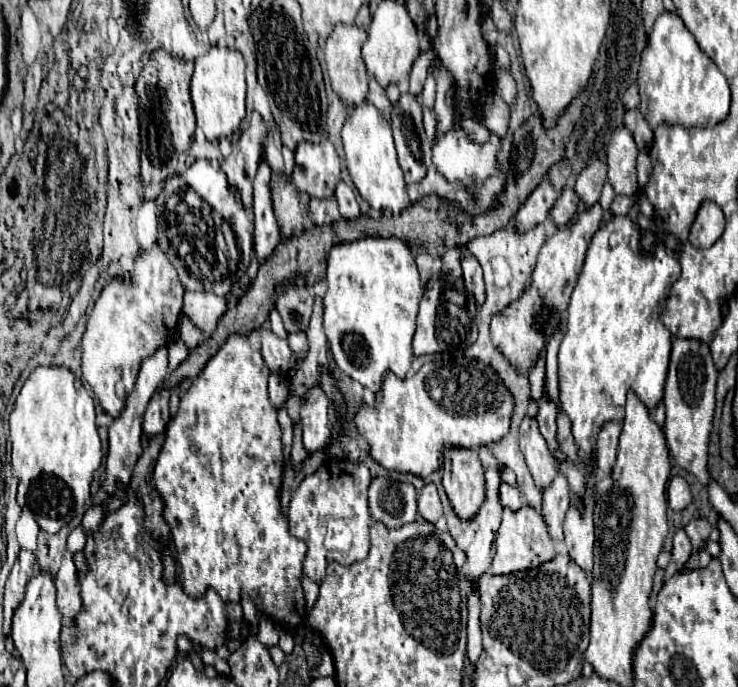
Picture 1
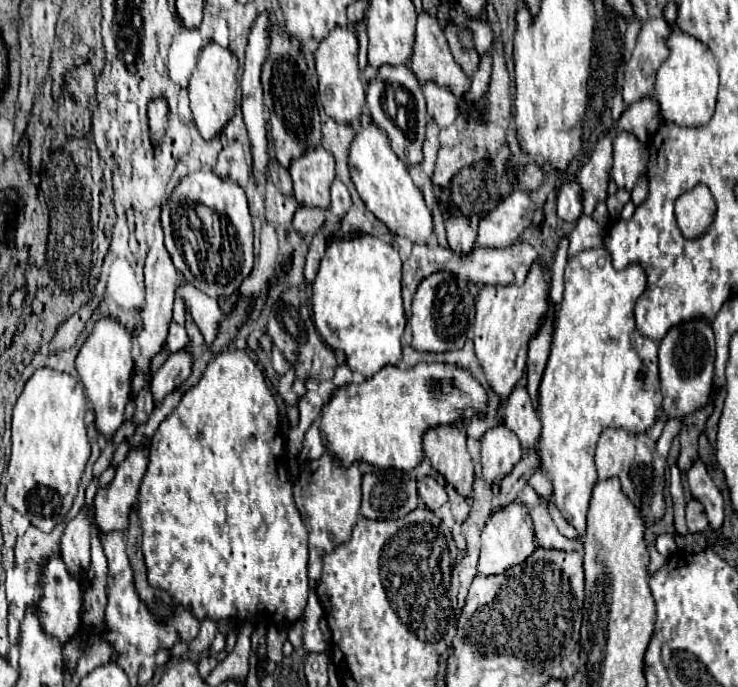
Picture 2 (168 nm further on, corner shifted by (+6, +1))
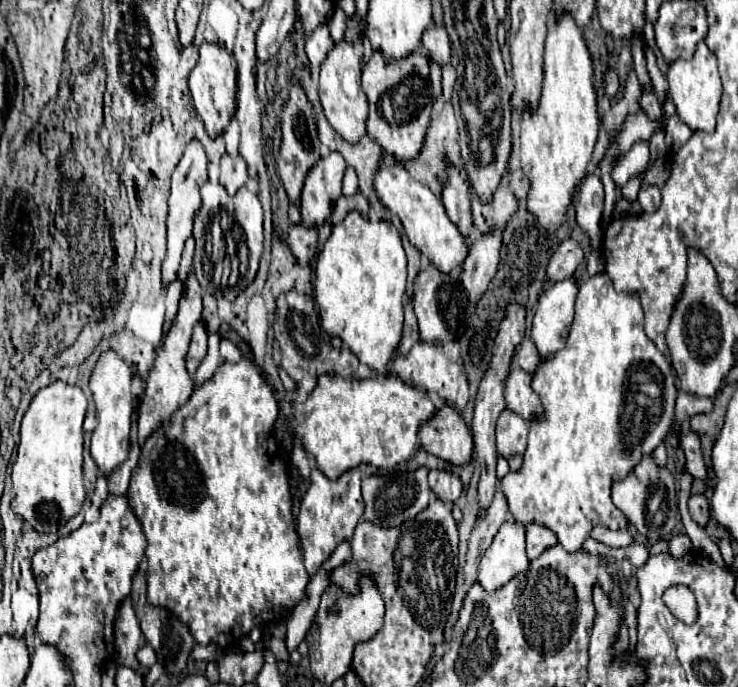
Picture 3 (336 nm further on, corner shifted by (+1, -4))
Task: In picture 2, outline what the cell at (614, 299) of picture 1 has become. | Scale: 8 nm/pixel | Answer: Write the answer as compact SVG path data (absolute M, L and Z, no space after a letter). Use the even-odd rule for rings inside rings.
M605 245L597 247L597 249L587 249L587 251L581 251L579 255L571 257L569 263L567 263L567 269L565 269L565 297L563 297L563 303L561 303L561 311L559 311L559 319L557 319L557 327L555 327L555 333L553 333L553 343L551 343L551 353L549 353L549 361L547 361L547 367L545 367L545 373L543 373L543 379L541 379L541 387L539 387L539 419L543 423L543 431L541 431L541 437L539 437L539 443L537 443L537 451L539 451L539 457L541 457L541 469L543 473L553 481L553 503L555 507L561 511L563 519L569 521L575 531L577 531L577 539L583 539L585 537L585 515L587 515L587 505L589 505L589 499L591 499L591 489L597 481L597 471L595 471L595 445L597 445L597 439L601 435L601 429L605 427L621 427L625 431L631 431L631 433L643 433L647 431L653 423L655 423L655 417L657 417L657 409L661 407L661 387L659 387L659 371L657 371L657 343L649 337L645 337L637 325L635 325L635 303L637 299L647 291L647 271L643 265L639 263L633 263L629 267L625 267L623 271L617 271L611 263L611 253Z

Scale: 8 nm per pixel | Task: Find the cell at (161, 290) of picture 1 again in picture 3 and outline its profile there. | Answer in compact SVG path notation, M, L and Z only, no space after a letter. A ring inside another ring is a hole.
M108 350L100 356L90 378L90 390L96 402L98 420L98 426L92 432L90 440L90 456L106 480L130 454L130 416L132 416L130 382L132 370L126 366L126 362L122 362L122 358L118 358L118 354L114 354L114 350Z

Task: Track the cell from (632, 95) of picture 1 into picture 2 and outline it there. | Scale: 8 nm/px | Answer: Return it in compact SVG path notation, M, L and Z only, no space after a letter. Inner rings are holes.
M665 19L645 21L625 69L623 99L627 105L641 101L653 91L657 65L661 65L661 61L669 53L665 49L665 33L669 33Z

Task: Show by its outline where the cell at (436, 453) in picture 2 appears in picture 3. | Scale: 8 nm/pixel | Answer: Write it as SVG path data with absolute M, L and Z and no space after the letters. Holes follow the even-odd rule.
M450 404L436 410L436 414L420 426L418 438L426 452L446 462L466 464L472 458L472 434Z

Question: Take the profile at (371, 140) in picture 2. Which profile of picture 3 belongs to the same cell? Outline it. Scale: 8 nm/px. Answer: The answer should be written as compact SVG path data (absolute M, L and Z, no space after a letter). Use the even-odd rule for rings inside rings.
M382 166L374 178L374 188L380 202L398 214L408 240L438 268L442 274L450 274L456 266L460 266L468 256L468 242L460 234L458 226L448 218L442 200L438 200L428 186L416 182L406 168L400 166Z

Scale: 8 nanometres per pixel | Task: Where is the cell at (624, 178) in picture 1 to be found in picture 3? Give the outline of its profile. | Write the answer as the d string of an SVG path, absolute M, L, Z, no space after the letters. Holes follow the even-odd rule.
M636 142L622 158L620 162L614 166L612 170L612 180L618 188L622 188L632 176L636 176L638 172L646 172L650 164L650 150L648 150L648 142Z

